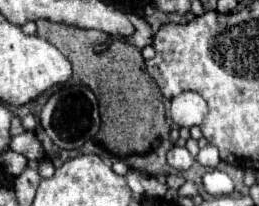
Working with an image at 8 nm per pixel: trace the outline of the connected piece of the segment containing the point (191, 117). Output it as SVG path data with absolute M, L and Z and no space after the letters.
M183 91L171 101L171 117L179 127L201 125L205 113L207 113L207 103L195 91Z

